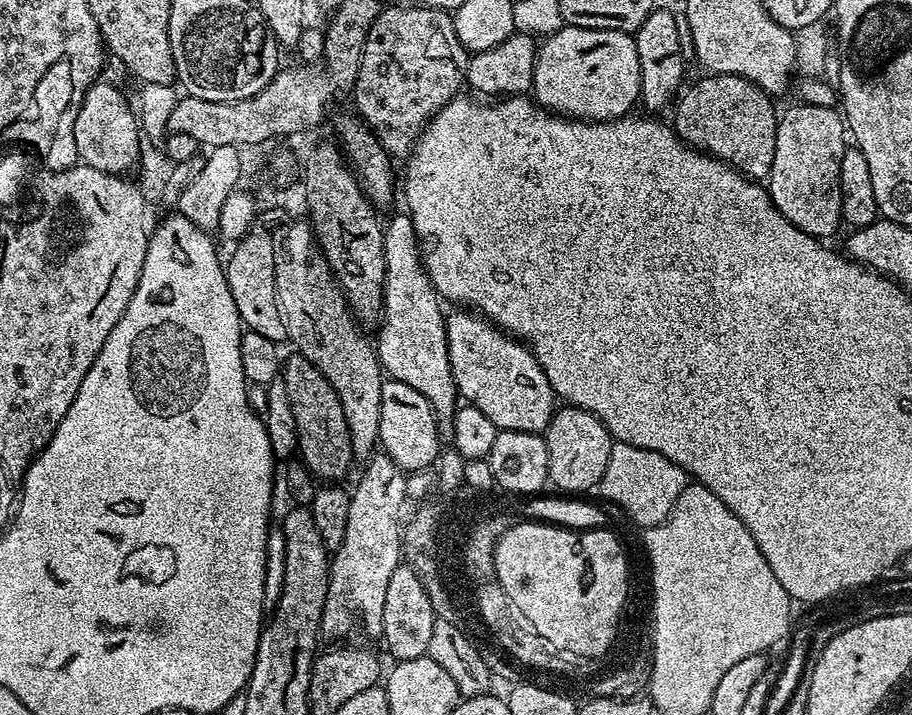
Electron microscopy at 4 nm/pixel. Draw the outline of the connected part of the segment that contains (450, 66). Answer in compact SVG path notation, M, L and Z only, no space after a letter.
M416 4L409 8L381 7L374 26L370 26L370 34L366 34L358 78L350 89L350 97L356 103L355 115L372 129L372 133L392 158L407 157L416 145L416 137L420 135L424 125L461 91L470 55L462 42L458 42L454 22L445 9L426 8Z

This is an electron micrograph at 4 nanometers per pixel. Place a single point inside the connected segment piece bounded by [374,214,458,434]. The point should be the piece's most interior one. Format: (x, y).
(412, 347)

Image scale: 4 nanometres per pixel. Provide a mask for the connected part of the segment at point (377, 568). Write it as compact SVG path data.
M387 454L373 455L363 468L356 489L351 489L348 497L350 514L346 518L346 538L342 538L334 550L328 569L326 606L320 619L320 636L332 640L328 642L344 642L347 636L356 636L359 632L381 635L386 586L390 574L394 574L402 562L400 511L408 492L406 474Z

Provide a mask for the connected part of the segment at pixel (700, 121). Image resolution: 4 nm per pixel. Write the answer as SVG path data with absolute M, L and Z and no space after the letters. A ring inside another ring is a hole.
M734 74L701 77L697 84L689 83L675 101L676 135L697 152L707 152L742 175L763 181L774 166L774 142L778 134L778 108L772 105L775 104L773 97L753 80Z

